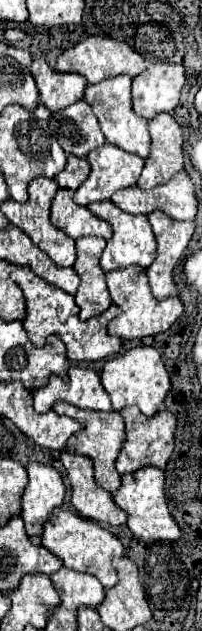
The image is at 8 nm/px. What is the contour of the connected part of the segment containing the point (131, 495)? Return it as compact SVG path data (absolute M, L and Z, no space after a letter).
M140 467L134 473L122 475L122 487L112 493L114 503L128 513L128 529L146 541L174 541L180 537L180 527L168 511L164 497L164 473L158 467Z

